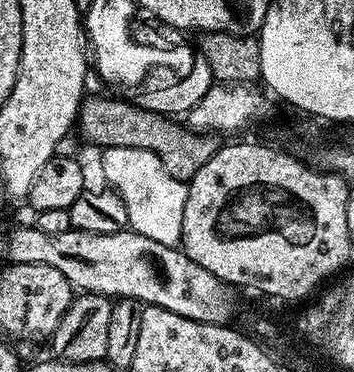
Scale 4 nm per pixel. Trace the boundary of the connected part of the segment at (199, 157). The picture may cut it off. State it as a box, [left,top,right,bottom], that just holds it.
[79,95,219,183]

